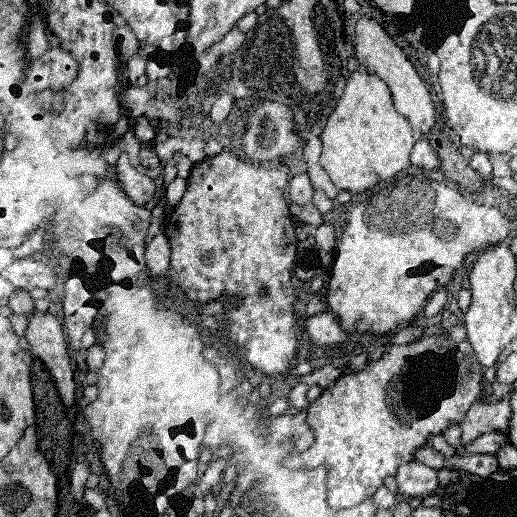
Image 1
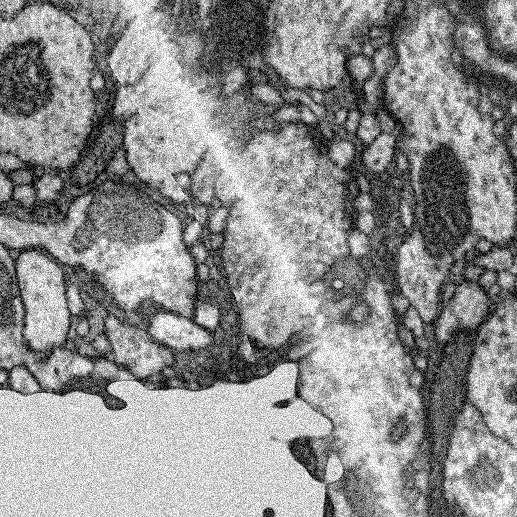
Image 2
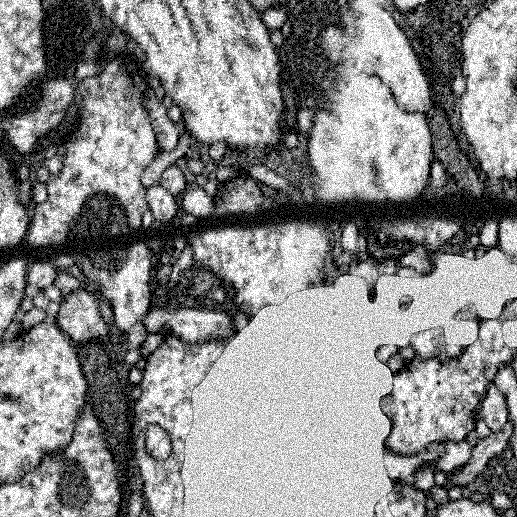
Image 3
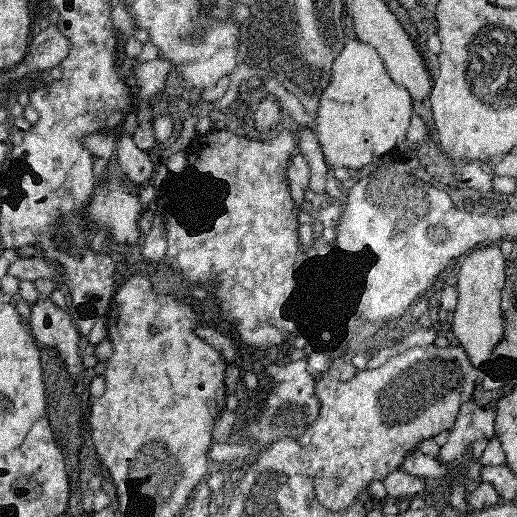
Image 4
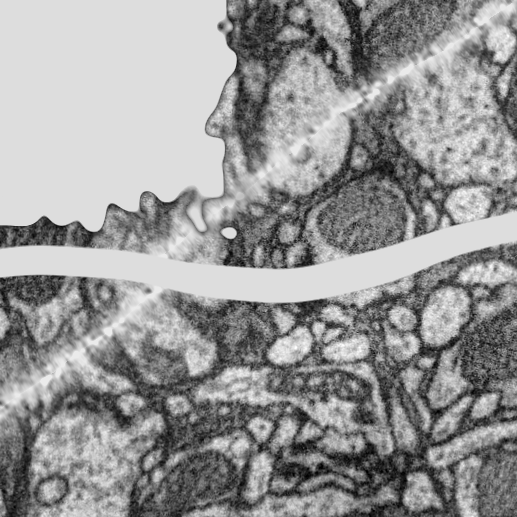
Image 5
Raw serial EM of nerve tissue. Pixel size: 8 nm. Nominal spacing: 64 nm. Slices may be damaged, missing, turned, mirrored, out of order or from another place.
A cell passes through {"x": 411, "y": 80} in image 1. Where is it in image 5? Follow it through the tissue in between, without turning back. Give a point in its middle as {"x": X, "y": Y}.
{"x": 326, "y": 18}

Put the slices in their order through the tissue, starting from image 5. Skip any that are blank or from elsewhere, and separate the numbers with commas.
5, 3, 2, 4, 1

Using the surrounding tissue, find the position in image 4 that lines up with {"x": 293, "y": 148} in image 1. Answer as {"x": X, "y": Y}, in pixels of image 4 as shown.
{"x": 293, "y": 126}

